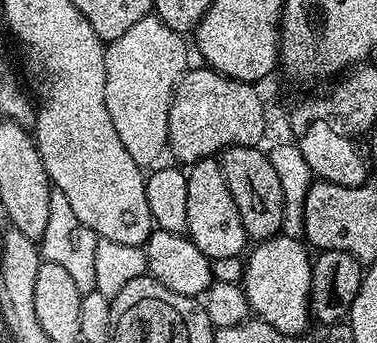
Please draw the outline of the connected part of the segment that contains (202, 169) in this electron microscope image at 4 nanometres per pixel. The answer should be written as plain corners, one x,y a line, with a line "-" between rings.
220,159
198,160
188,169
187,235
210,261
241,256
246,251
247,237
243,222
239,218
235,198
227,188
227,178
223,178

